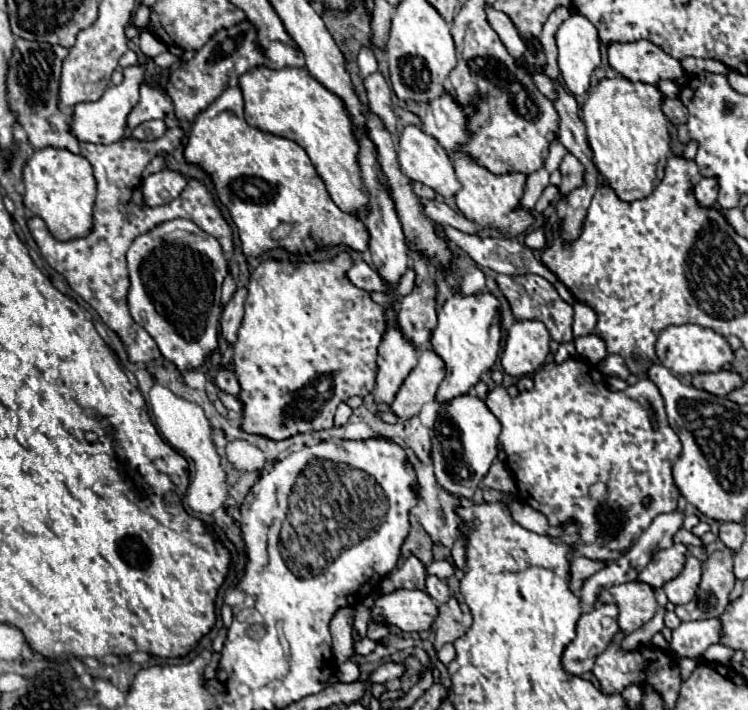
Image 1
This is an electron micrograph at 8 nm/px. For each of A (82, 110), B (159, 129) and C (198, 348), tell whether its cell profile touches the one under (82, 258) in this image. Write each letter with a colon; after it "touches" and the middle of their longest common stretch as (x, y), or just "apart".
A: touches (101, 143)
B: touches (149, 141)
C: touches (129, 275)

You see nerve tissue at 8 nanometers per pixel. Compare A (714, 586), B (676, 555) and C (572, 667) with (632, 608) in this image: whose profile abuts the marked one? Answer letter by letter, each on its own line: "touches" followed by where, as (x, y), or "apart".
A: apart
B: touches (646, 583)
C: touches (617, 612)

